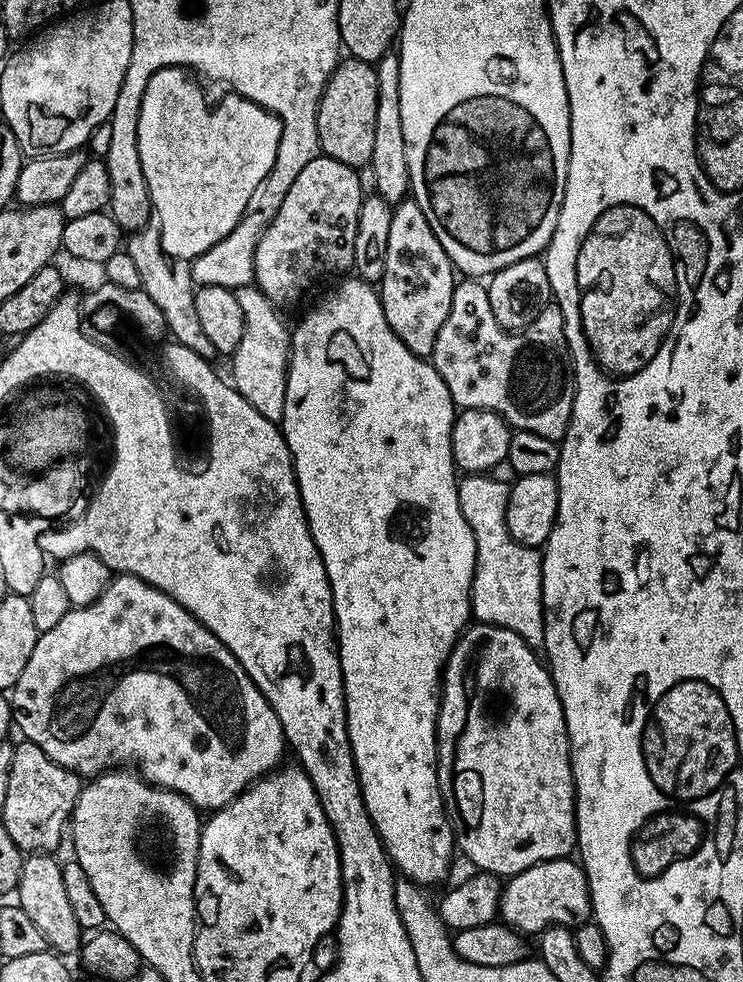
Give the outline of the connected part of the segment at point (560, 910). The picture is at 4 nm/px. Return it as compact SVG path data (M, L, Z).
M575 859L547 860L511 877L500 893L503 923L521 934L539 934L554 924L579 926L593 919L592 899L583 867Z

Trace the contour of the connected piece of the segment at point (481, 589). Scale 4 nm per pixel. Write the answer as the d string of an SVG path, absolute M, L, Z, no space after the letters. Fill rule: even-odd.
M487 482L488 484L457 483L458 506L462 506L462 518L470 526L476 543L476 569L472 579L472 616L479 623L502 626L514 630L522 642L540 650L544 646L544 603L542 602L542 552L539 548L522 546L514 542L506 526L506 506L508 505L509 485L504 482Z

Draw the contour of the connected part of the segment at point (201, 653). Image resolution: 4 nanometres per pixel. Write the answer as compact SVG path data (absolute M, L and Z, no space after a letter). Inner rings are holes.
M117 575L108 583L106 590L102 590L102 594L93 604L71 608L66 618L62 618L62 622L54 626L54 630L40 633L39 638L36 639L34 654L30 654L30 662L26 662L26 670L22 670L18 682L10 690L10 703L18 732L20 728L19 735L37 744L42 754L46 754L46 758L50 758L58 766L75 772L81 778L95 778L109 770L135 766L139 775L148 783L182 794L198 810L224 808L249 784L270 772L277 771L281 767L280 759L284 756L284 748L286 752L284 731L274 710L268 705L258 686L254 686L246 670L242 670L238 658L234 658L232 651L218 637L210 634L210 630L206 630L206 626L202 626L202 622L198 622L194 614L187 612L162 590L142 582L136 576Z

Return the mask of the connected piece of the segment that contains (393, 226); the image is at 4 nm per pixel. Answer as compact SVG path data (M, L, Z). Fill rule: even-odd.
M411 198L396 204L390 218L390 238L386 241L386 270L378 282L378 291L390 330L416 356L431 357L434 338L438 338L446 314L450 314L452 293L457 287L455 278L450 258L442 250L442 242L434 238L422 206Z

